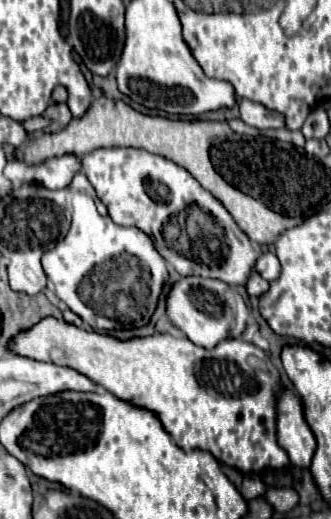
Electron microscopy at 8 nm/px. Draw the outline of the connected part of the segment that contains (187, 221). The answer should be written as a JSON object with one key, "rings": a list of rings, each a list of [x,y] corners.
{"rings":[[[100,148],[92,154],[80,156],[80,162],[84,174],[96,188],[98,198],[106,204],[110,218],[120,226],[136,226],[142,232],[146,232],[154,240],[154,246],[160,252],[160,256],[168,264],[172,264],[178,274],[218,278],[230,286],[246,282],[258,258],[256,246],[238,228],[230,212],[210,192],[206,192],[184,168],[176,166],[174,162],[162,156],[154,156],[138,148]]]}

